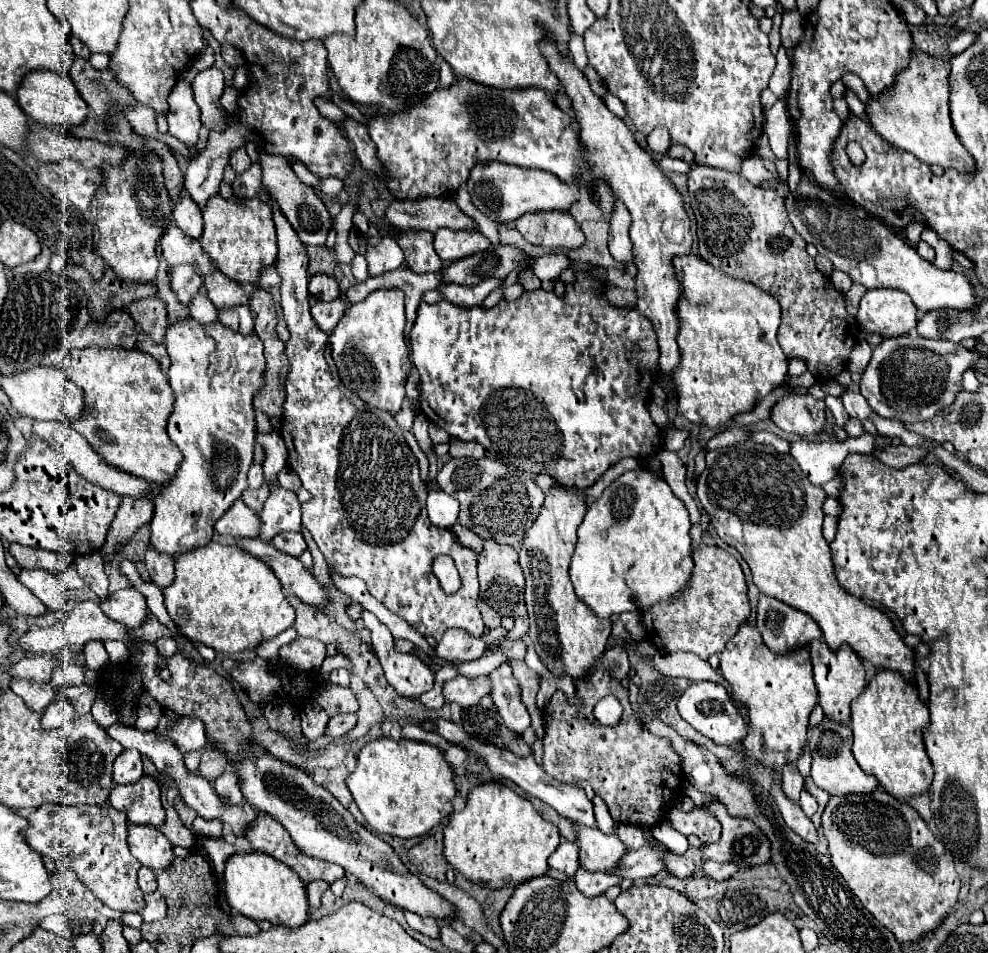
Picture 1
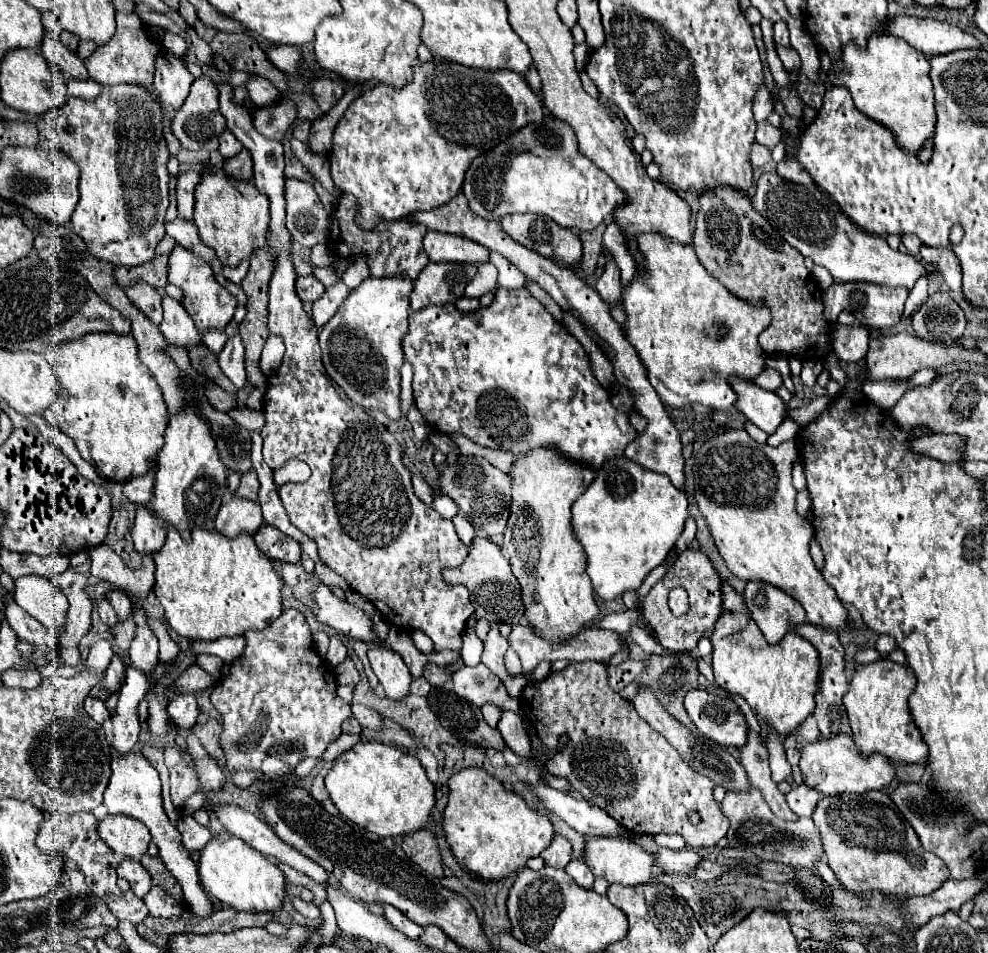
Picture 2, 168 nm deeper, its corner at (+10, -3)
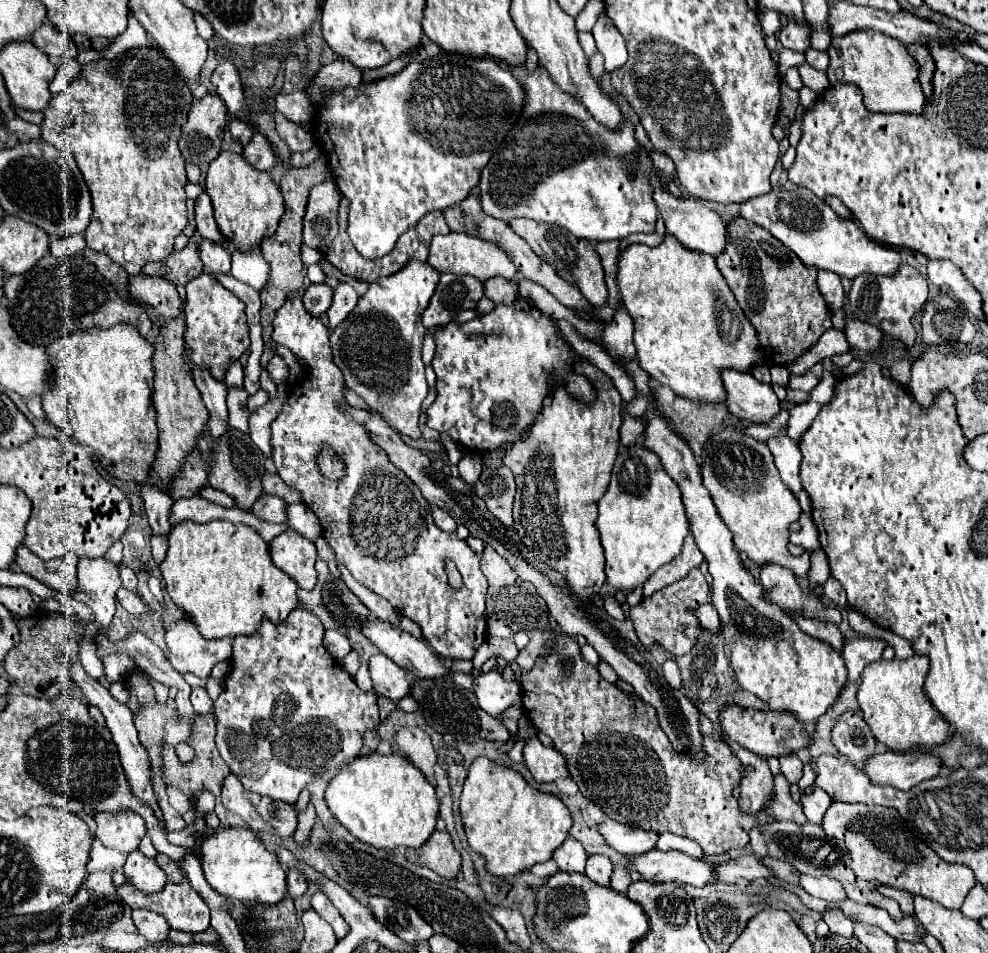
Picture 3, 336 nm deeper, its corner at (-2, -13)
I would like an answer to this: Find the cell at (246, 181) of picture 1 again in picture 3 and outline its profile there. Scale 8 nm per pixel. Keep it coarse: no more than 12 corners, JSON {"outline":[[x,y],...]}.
{"outline":[[256,131],[242,155],[252,167],[270,171],[276,163],[270,141]]}

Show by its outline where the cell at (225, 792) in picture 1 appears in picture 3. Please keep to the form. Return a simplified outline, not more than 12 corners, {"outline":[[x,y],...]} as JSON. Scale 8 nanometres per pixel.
{"outline":[[306,609],[232,641],[216,747],[296,803],[376,729]]}

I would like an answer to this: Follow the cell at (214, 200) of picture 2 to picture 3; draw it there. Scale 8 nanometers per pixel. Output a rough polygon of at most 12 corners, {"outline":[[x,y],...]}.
{"outline":[[220,151],[204,185],[228,245],[272,235],[280,187],[242,153]]}

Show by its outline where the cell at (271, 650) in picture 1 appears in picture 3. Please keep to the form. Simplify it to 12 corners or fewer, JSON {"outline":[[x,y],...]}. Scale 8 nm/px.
{"outline":[[190,617],[168,625],[172,667],[208,679],[232,639],[204,639]]}

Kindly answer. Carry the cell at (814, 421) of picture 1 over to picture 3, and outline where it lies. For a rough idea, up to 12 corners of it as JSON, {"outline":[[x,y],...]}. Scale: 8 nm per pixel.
{"outline":[[724,369],[726,407],[752,423],[780,411],[772,387]]}

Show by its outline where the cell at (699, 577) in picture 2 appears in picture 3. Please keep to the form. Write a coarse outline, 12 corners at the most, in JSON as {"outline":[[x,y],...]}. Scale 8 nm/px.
{"outline":[[700,569],[630,607],[640,643],[674,657],[700,635],[706,603]]}

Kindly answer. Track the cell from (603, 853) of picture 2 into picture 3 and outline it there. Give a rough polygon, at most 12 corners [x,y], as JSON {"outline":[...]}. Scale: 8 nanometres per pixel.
{"outline":[[652,849],[630,871],[652,883],[704,887],[714,863],[682,851]]}

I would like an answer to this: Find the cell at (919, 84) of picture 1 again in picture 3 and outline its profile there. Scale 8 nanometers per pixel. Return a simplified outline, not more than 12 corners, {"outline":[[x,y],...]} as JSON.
{"outline":[[860,29],[834,37],[830,85],[854,83],[878,113],[924,109],[902,41]]}

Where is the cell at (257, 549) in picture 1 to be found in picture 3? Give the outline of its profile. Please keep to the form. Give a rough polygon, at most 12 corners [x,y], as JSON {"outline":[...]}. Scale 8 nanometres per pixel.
{"outline":[[382,621],[360,633],[416,677],[448,677],[450,669],[410,633]]}

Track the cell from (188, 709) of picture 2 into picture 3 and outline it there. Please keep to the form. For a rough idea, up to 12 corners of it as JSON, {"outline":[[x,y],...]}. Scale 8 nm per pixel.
{"outline":[[192,687],[190,701],[198,715],[212,711],[204,687]]}

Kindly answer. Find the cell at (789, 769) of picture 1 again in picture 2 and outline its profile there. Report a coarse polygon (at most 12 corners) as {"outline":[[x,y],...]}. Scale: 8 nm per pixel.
{"outline":[[776,733],[766,743],[770,751],[772,781],[782,783],[790,777],[784,745]]}

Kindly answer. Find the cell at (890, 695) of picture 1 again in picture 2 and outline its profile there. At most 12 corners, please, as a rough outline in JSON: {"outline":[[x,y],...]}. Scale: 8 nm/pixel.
{"outline":[[860,665],[844,695],[862,757],[926,763],[908,711],[914,673]]}

